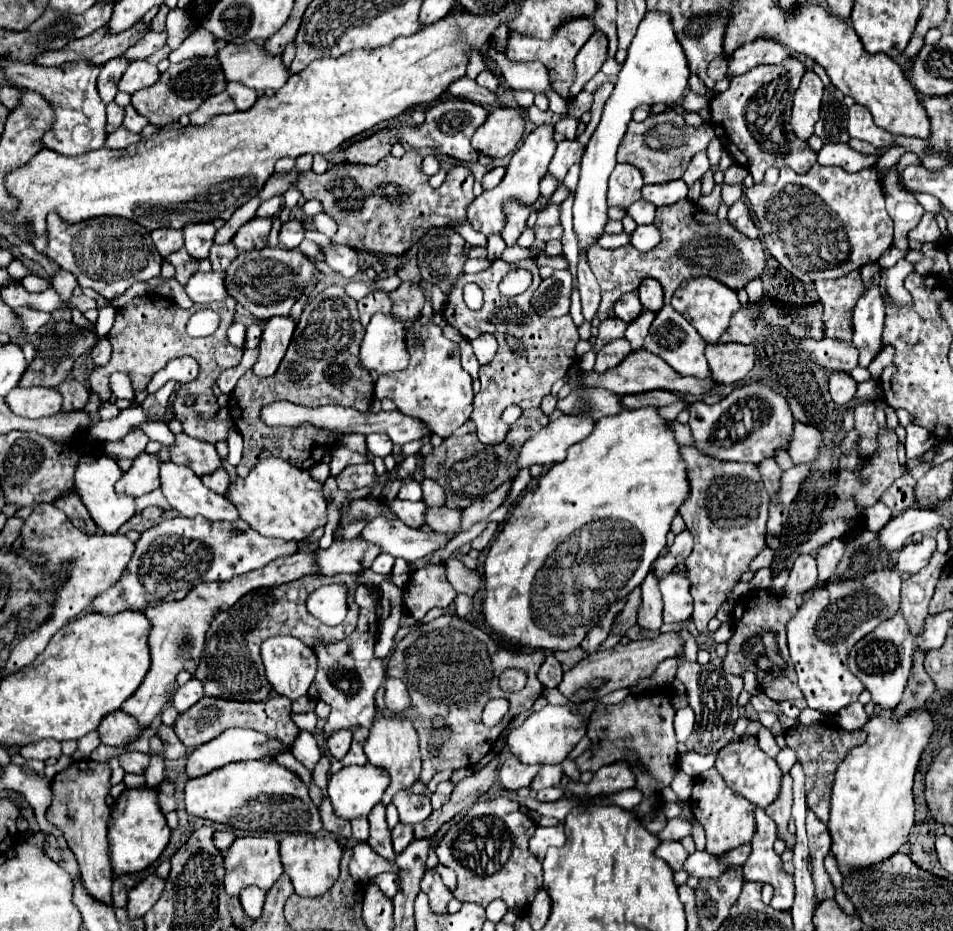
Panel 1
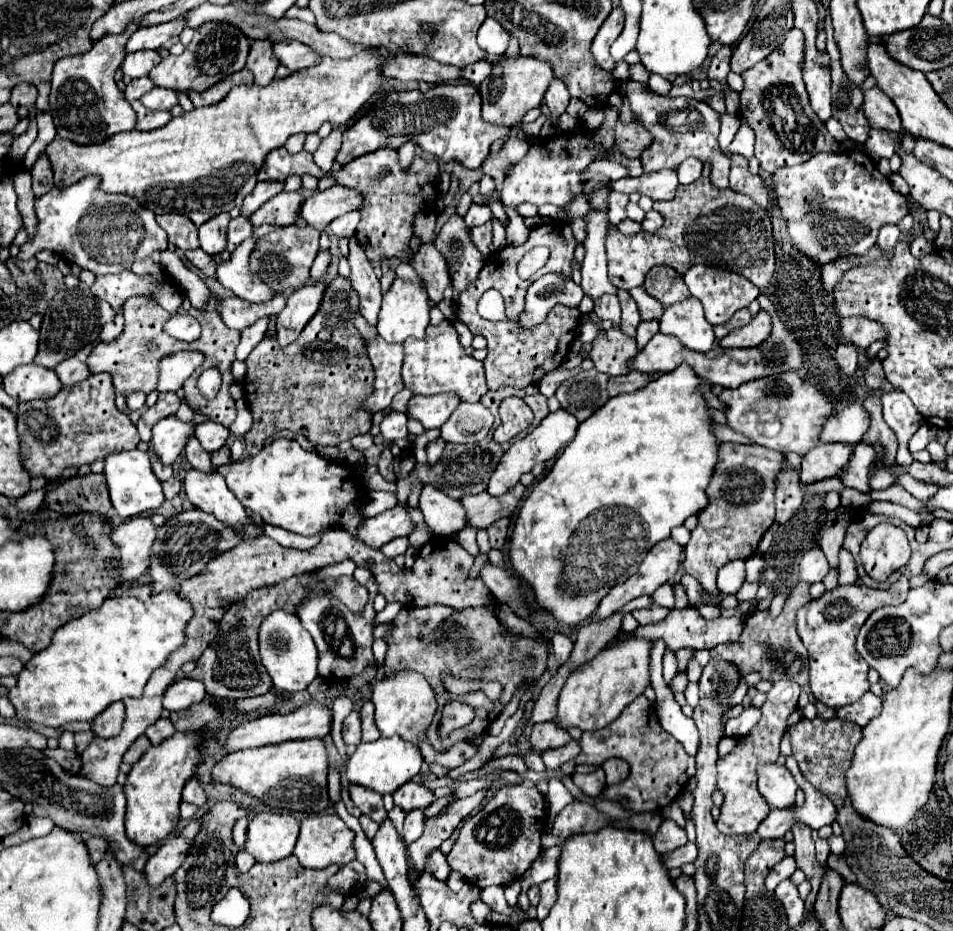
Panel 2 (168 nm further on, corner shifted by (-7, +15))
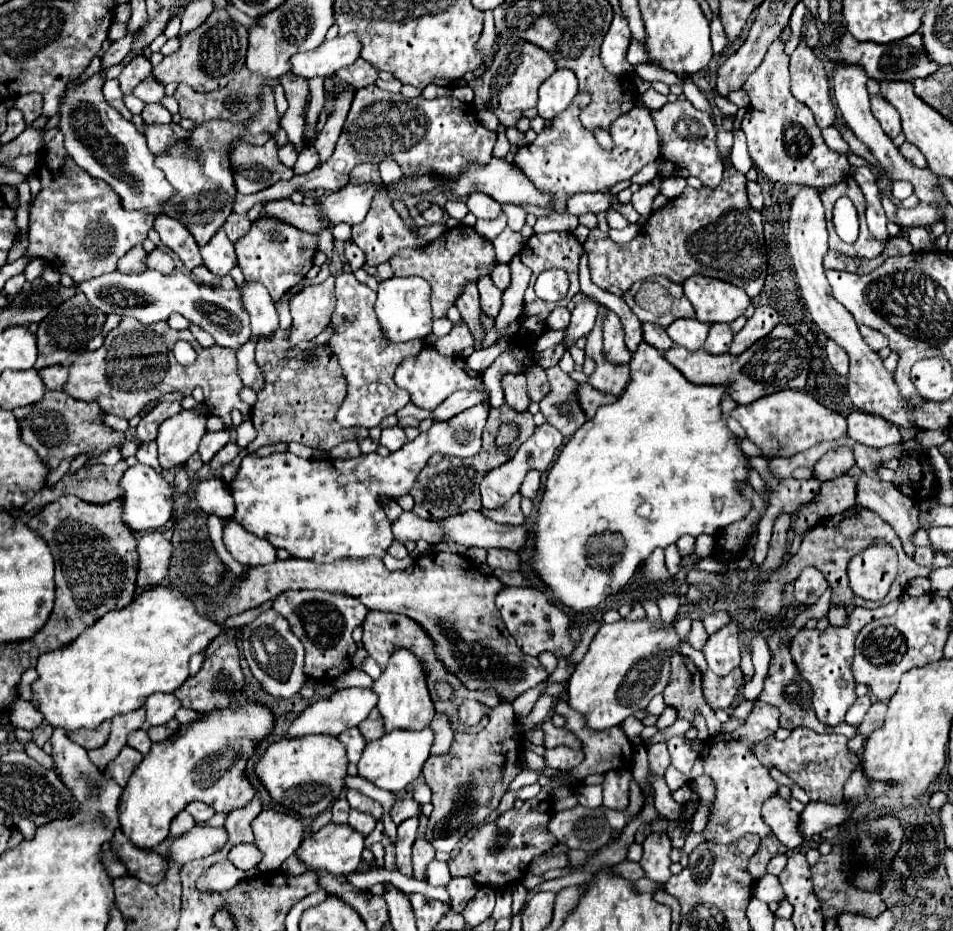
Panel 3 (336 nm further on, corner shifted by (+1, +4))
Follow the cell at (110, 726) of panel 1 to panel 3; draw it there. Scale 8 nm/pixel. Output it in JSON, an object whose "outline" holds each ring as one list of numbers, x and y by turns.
{"outline":[[106,720,104,724,92,728,92,730,80,730,80,732,66,732,66,736,70,740,74,740,76,744,84,746,86,750,94,750,94,748,100,748,104,744,104,740,108,740,108,732,110,732,112,724,110,720]]}

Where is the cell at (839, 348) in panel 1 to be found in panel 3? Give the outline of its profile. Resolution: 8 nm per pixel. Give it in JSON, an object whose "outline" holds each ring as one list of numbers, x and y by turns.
{"outline":[[860,326,860,334,862,334,864,342,866,342,872,350,882,350,882,348,888,346,888,338,886,338,882,332,878,332,878,330,872,330,872,328,868,328,868,326]]}

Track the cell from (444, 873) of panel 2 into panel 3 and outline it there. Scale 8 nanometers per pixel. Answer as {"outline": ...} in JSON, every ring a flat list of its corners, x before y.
{"outline":[[416,838,414,846,412,846,412,864,414,864,414,878,416,880,424,880,426,866,432,858,434,858,432,844,424,838]]}

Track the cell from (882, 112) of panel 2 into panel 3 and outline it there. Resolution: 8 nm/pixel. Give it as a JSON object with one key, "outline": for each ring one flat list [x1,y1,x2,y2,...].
{"outline":[[872,96,872,114,876,116,876,120,882,124,882,130,890,136,890,138,896,138,898,132,902,130,900,126,900,114,896,112,896,108,884,100,884,96]]}

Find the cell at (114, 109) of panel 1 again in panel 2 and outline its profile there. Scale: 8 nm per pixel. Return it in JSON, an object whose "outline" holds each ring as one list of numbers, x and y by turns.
{"outline":[[148,77,132,79,132,83,128,83,126,89,124,89,124,99,126,99,128,103,132,103,132,101,140,99,144,93,148,93,152,87,154,87,154,85,152,85,152,81,150,81]]}

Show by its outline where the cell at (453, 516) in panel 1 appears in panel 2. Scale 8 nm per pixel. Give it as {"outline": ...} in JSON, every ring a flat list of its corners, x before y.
{"outline":[[518,483,516,487,512,487,512,491,504,493,502,497,492,497,484,491,472,497,462,497,460,503,466,511,468,525,476,529,486,529,488,525,492,525,492,521,500,517,510,517,518,507,522,495,524,495,524,485]]}

